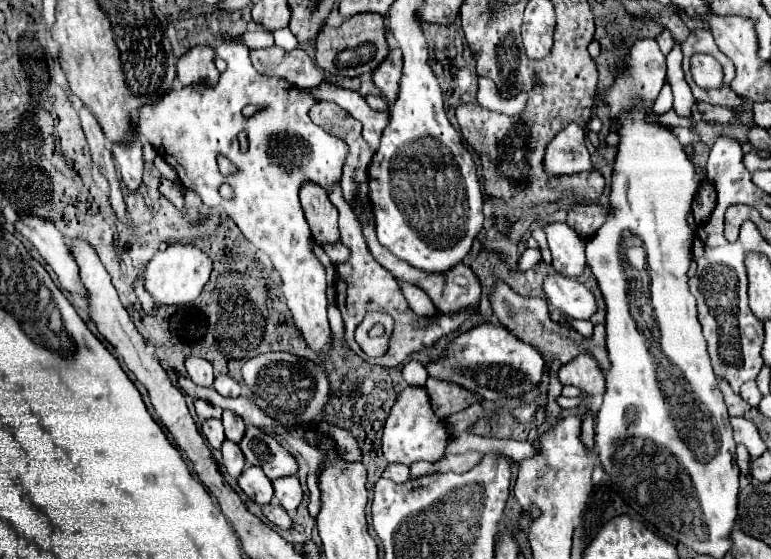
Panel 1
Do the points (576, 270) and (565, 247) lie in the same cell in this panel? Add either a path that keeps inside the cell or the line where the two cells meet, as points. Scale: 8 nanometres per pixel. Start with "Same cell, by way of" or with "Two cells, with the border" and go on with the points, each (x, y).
Same cell, by way of (573, 258)

